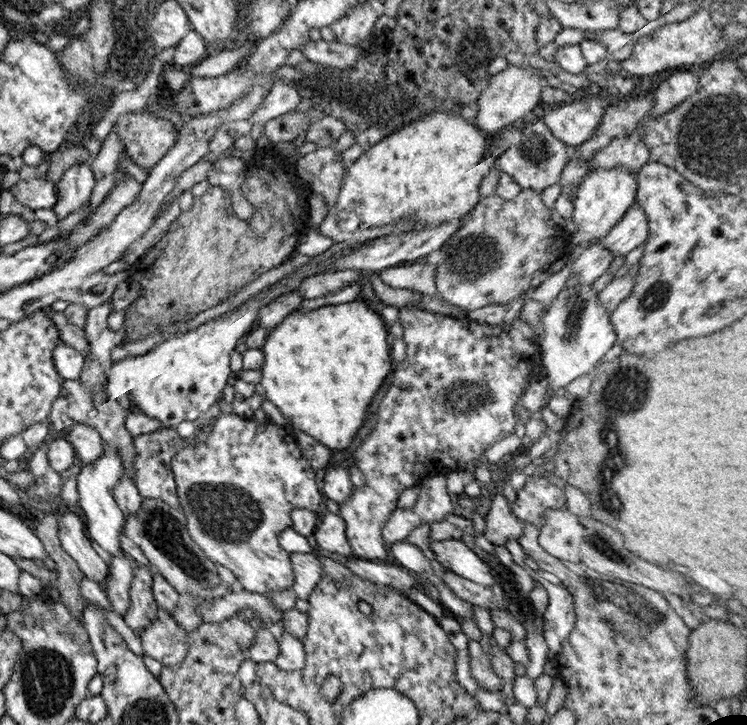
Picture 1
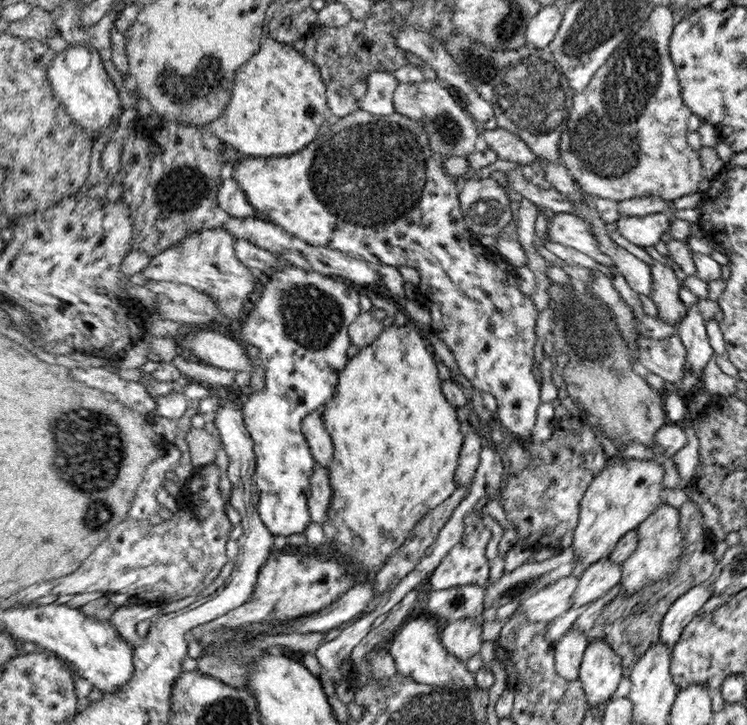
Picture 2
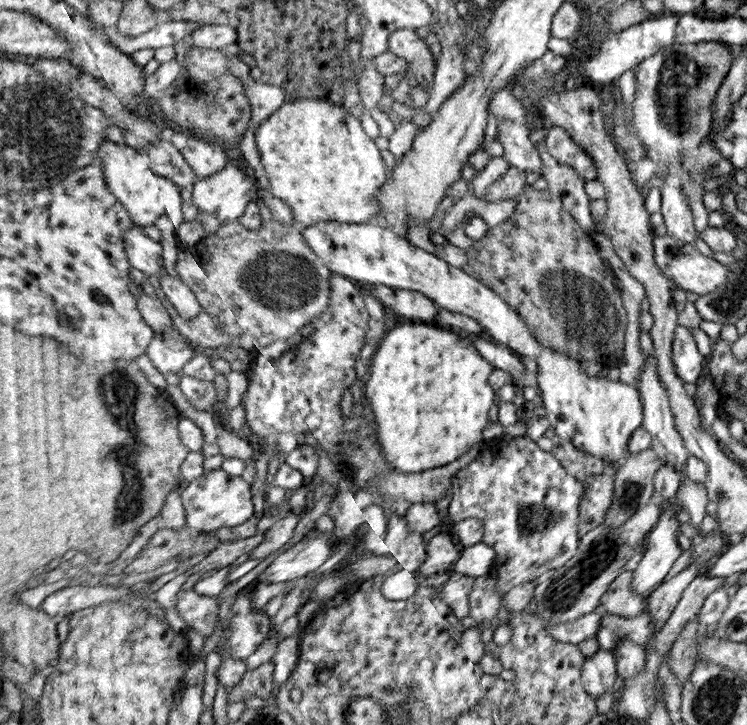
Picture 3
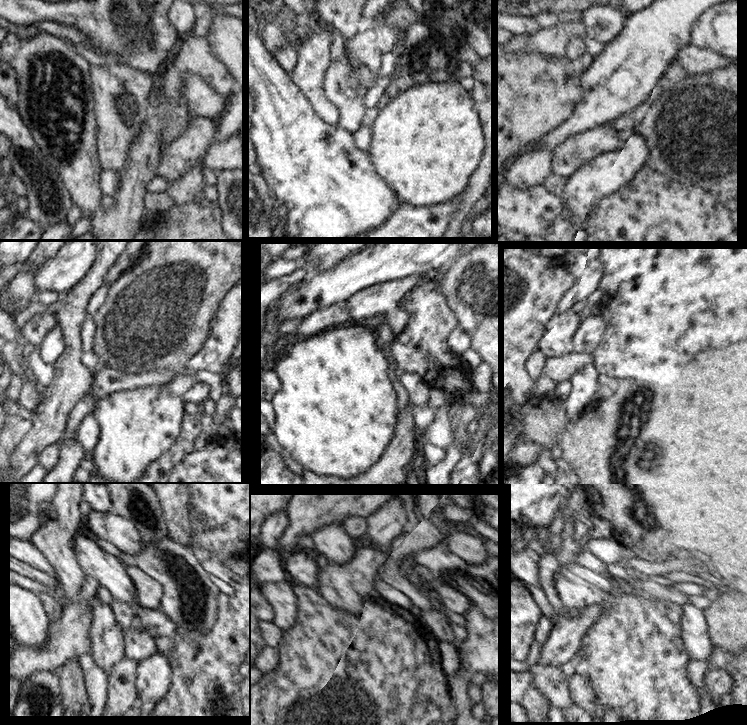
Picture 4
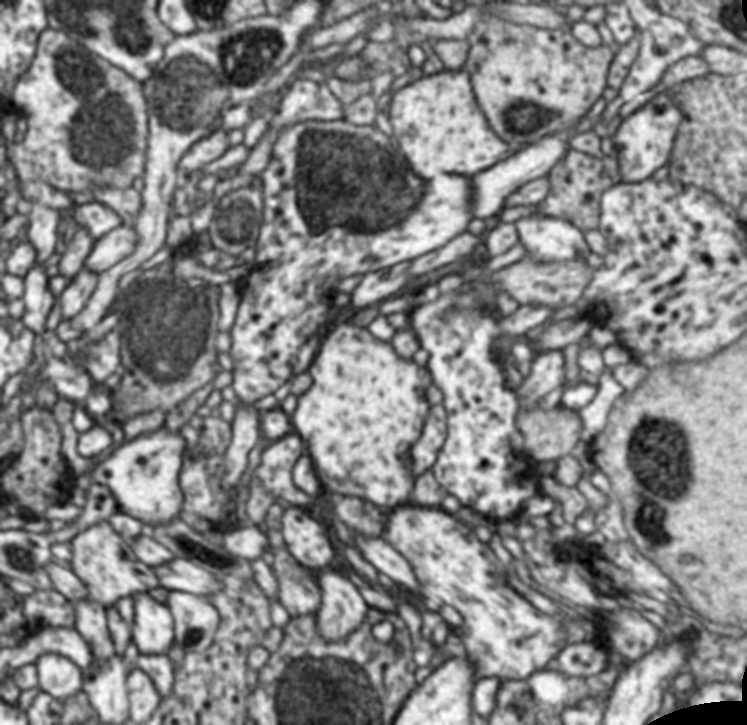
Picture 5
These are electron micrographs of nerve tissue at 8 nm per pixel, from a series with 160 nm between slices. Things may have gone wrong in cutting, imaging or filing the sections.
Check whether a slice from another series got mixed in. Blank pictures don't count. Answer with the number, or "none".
none

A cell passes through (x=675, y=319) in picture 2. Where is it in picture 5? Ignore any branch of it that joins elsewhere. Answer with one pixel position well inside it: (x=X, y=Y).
(x=81, y=246)

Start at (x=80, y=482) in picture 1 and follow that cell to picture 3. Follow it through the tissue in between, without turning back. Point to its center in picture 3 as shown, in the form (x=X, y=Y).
(x=663, y=547)

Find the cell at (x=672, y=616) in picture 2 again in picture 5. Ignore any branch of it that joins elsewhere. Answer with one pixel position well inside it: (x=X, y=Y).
(x=72, y=589)

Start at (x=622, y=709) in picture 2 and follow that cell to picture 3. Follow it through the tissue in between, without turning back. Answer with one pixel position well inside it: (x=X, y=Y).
(x=599, y=674)

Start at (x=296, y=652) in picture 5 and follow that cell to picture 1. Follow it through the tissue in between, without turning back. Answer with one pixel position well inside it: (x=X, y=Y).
(x=400, y=647)

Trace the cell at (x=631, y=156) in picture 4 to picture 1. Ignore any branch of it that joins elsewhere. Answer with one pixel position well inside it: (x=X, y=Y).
(x=603, y=197)

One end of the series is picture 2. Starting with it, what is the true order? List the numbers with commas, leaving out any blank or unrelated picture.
2, 5, 4, 3, 1

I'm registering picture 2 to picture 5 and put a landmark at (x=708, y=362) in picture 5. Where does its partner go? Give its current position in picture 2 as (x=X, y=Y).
(x=43, y=364)

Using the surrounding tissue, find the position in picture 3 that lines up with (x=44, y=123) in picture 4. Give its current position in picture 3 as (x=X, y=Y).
(x=696, y=127)

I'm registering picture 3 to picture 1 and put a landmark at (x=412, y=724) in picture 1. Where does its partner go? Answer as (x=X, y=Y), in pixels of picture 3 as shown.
(x=338, y=721)

